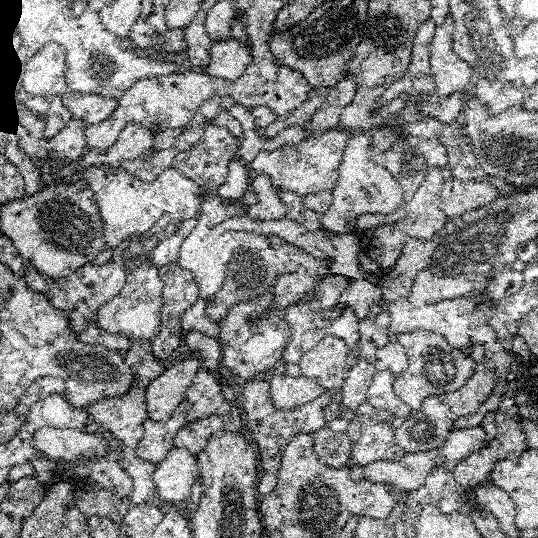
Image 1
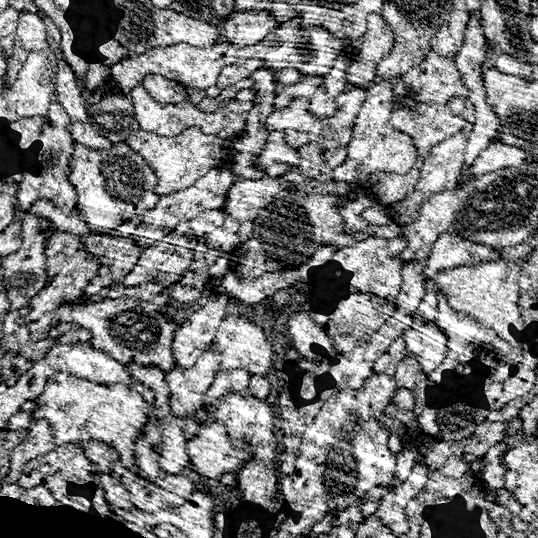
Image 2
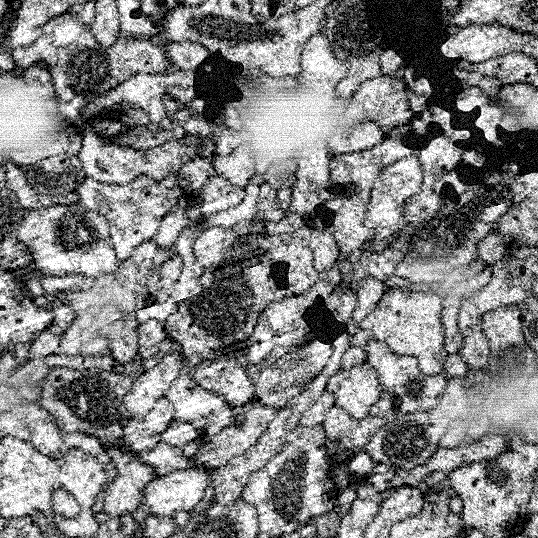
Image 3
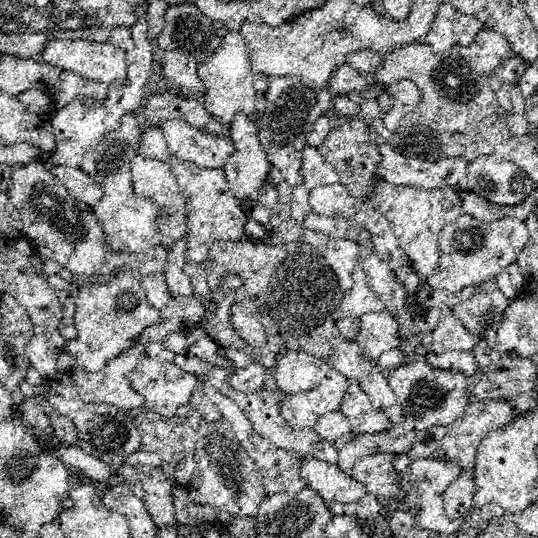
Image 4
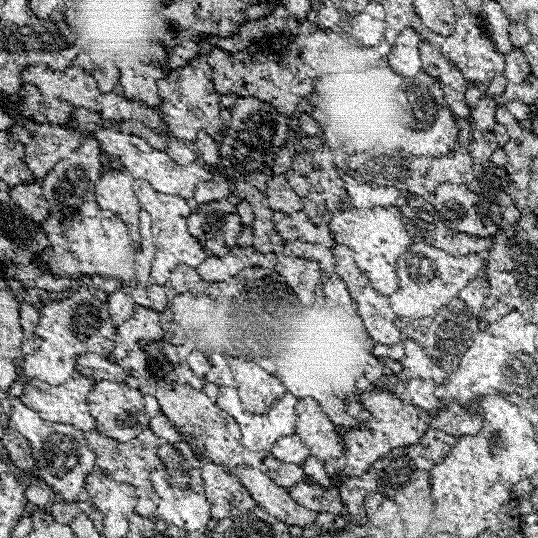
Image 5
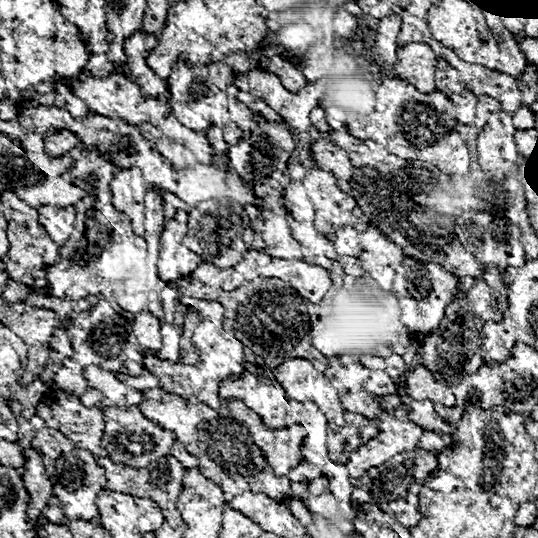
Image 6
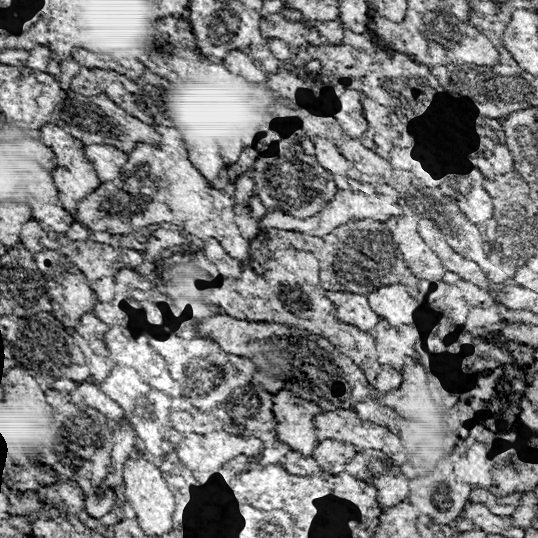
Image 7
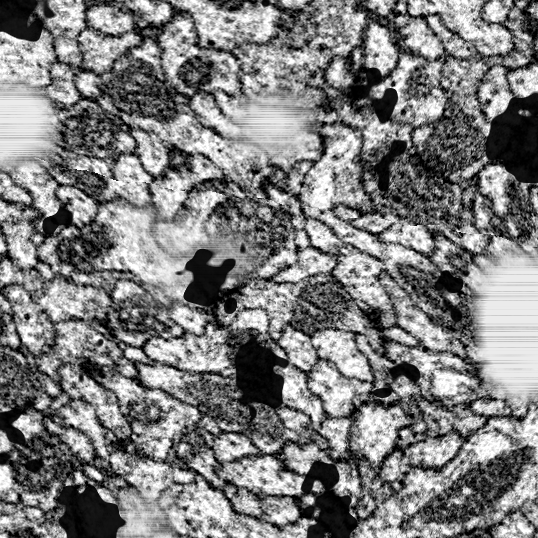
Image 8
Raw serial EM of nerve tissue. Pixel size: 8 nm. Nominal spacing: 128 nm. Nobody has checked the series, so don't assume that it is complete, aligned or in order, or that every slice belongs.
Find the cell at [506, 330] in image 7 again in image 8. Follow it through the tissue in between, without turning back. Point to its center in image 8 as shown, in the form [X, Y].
[494, 409]

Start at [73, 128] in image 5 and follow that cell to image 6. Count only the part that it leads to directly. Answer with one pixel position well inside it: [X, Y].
[63, 142]

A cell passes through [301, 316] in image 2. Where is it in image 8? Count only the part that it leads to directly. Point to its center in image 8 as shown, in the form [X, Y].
[299, 348]

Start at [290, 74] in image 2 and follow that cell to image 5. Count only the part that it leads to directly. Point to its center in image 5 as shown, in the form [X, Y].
[283, 160]

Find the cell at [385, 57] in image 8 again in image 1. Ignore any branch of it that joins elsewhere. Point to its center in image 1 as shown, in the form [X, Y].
[228, 59]

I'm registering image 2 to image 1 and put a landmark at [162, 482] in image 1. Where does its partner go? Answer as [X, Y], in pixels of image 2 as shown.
[187, 451]

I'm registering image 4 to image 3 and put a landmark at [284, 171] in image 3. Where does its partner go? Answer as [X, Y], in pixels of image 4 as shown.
[268, 177]

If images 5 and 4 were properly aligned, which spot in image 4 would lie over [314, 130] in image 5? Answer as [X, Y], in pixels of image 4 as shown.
[349, 108]

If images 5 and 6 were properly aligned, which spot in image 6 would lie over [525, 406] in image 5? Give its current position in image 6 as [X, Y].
[527, 422]

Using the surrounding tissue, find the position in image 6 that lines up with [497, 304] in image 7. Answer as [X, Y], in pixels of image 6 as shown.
[407, 396]

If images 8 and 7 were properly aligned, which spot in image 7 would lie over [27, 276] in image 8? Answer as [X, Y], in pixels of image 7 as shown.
[57, 242]

